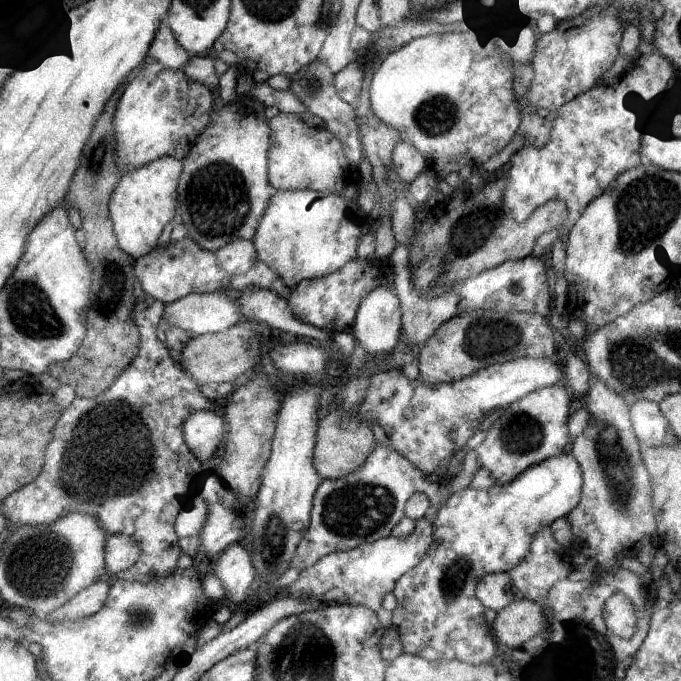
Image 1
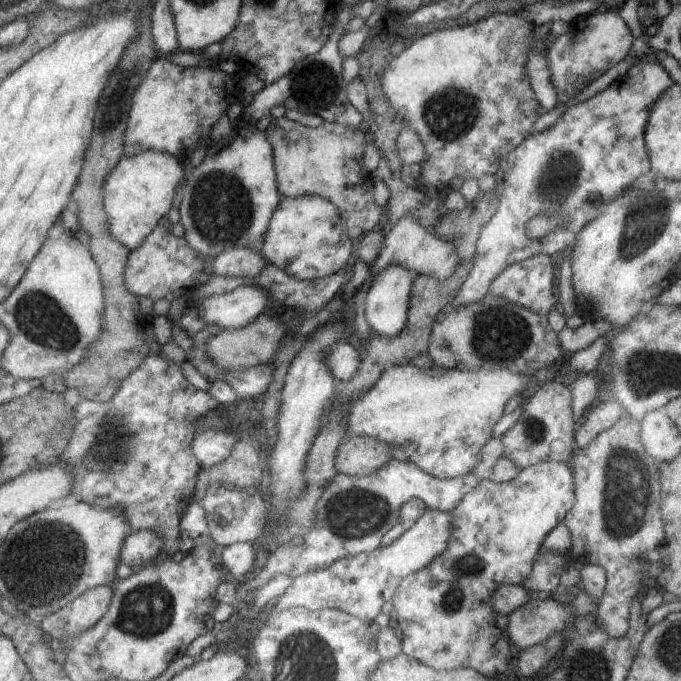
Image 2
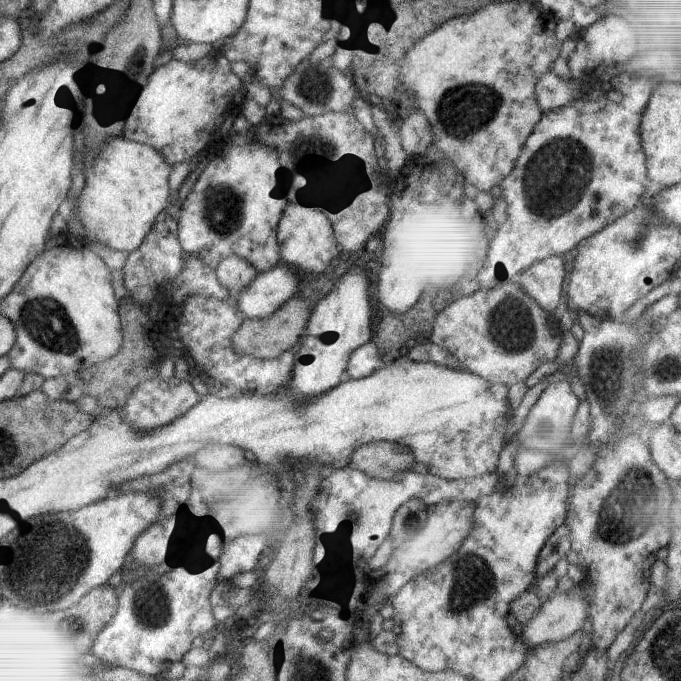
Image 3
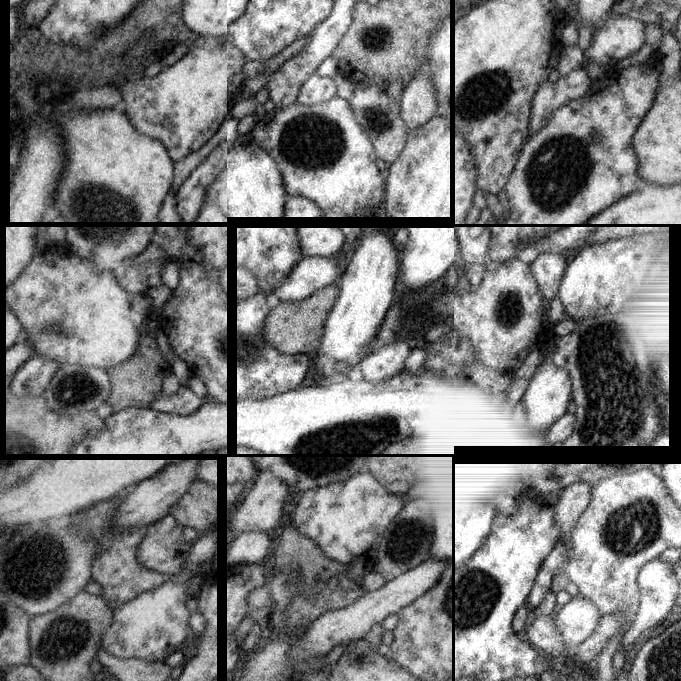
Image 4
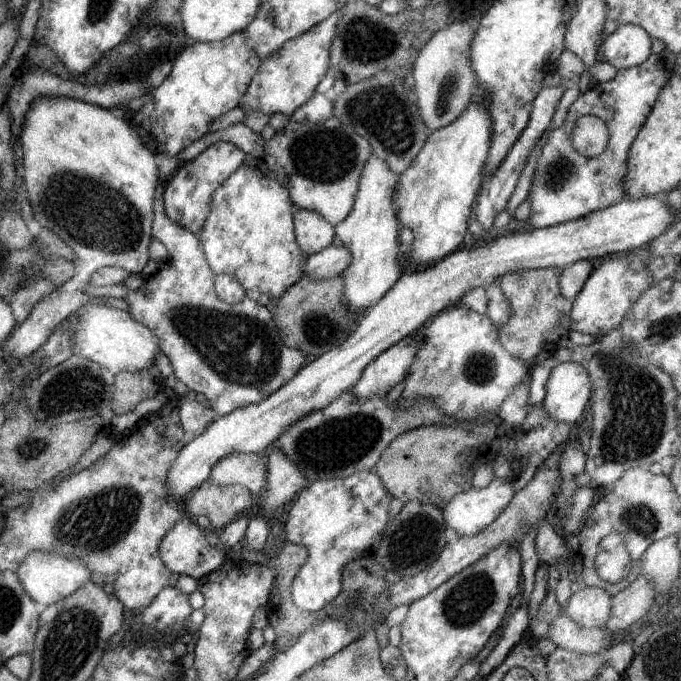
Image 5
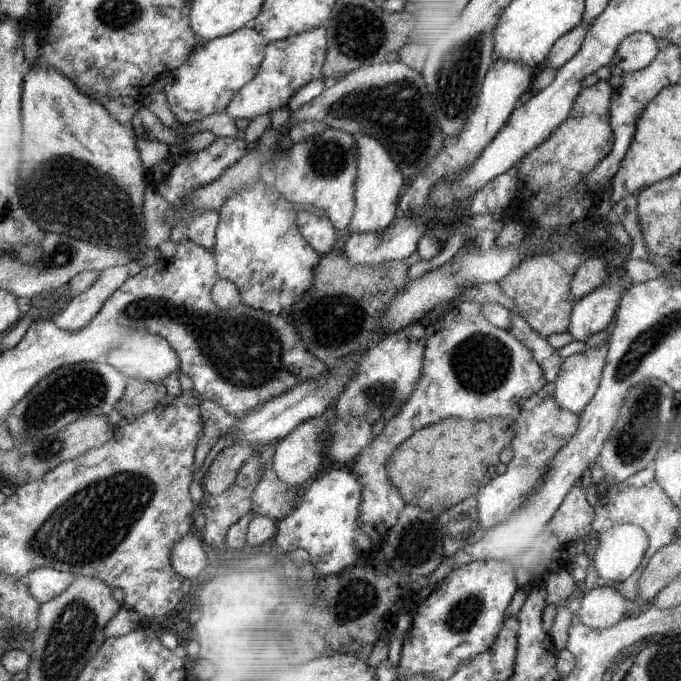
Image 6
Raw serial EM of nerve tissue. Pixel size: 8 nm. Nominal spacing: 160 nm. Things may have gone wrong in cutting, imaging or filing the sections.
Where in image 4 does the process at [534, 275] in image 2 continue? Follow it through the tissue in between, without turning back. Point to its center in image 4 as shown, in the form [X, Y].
[549, 269]

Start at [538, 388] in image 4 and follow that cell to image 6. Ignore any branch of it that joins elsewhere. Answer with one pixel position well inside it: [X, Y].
[578, 381]

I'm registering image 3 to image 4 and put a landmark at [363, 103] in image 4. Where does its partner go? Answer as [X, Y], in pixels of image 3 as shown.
[367, 113]

